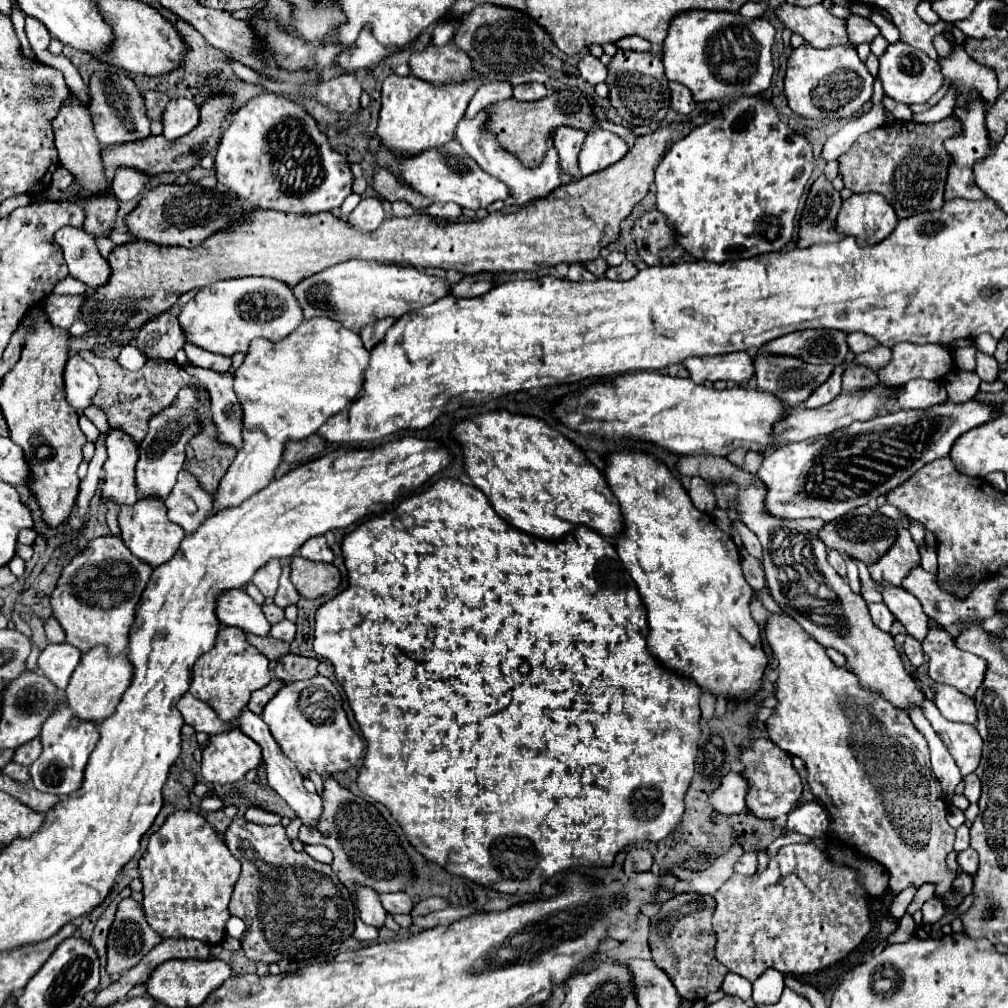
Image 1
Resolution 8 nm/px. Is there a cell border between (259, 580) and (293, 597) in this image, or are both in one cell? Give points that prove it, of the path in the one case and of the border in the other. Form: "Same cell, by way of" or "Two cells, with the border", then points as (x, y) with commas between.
Two cells, with the border (273, 598), (276, 595), (276, 592), (278, 591), (279, 579), (282, 573), (281, 559)

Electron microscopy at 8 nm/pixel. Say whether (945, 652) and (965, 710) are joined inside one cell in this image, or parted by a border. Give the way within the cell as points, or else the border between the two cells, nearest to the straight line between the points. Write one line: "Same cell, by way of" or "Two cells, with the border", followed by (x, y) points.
Two cells, with the border (932, 684), (947, 684), (948, 686), (953, 686), (954, 688), (956, 688), (956, 690), (963, 692), (967, 697), (973, 697)

